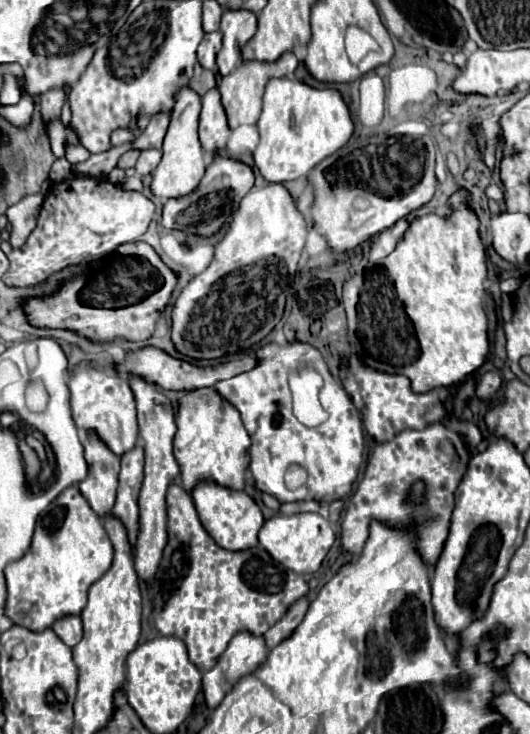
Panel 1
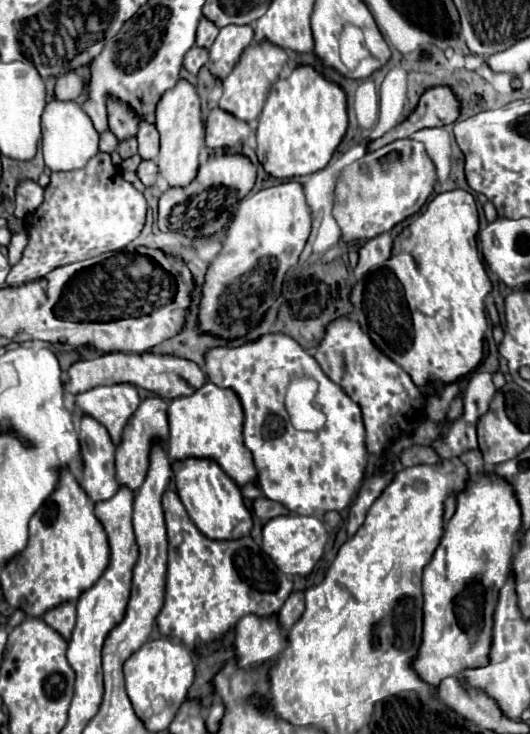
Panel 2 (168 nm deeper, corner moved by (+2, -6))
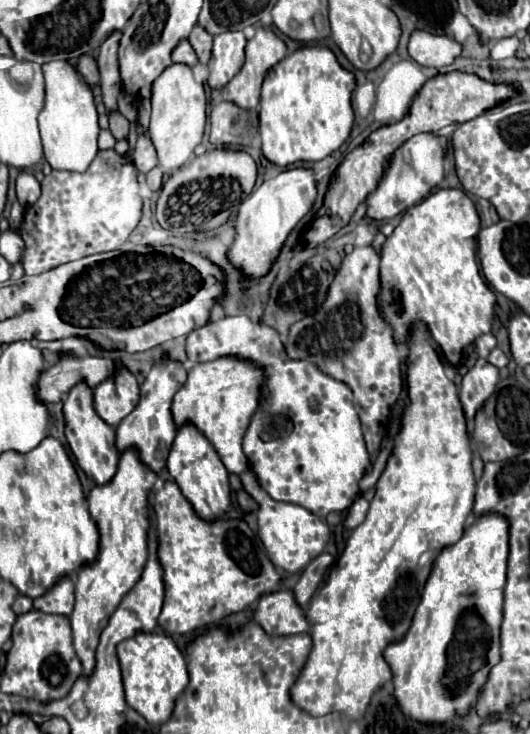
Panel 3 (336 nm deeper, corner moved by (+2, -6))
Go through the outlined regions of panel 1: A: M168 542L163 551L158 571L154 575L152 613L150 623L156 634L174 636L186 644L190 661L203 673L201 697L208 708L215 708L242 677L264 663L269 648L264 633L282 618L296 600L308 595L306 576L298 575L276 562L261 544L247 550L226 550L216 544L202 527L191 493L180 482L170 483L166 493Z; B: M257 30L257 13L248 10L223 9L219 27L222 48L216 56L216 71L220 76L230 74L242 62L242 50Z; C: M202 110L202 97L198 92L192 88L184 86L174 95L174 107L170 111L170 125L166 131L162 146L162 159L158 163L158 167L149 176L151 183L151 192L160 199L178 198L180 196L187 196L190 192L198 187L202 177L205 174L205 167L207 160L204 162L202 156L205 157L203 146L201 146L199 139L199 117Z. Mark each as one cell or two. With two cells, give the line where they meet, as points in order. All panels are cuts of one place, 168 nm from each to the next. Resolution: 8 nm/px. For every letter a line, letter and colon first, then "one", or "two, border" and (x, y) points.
A: two, border (262, 635), (240, 630), (227, 643), (212, 667), (202, 672)
B: one
C: one

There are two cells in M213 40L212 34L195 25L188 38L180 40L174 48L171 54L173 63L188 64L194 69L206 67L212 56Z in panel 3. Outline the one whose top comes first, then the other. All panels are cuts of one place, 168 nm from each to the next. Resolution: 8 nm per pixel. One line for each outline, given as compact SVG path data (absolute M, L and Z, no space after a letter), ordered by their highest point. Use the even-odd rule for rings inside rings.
M195 25L188 35L187 41L196 53L200 67L206 67L212 56L213 40L212 34L206 32L200 25Z
M187 39L180 40L171 54L173 63L188 64L194 69L198 68L199 62L196 53L192 49L192 45L188 43Z

